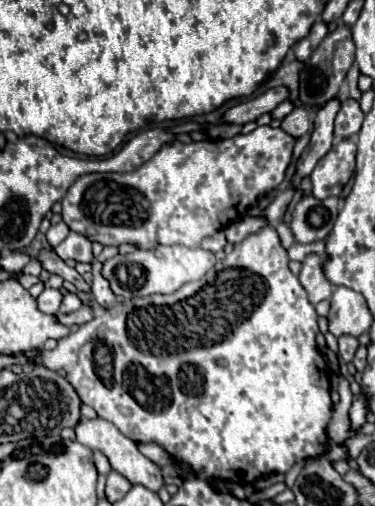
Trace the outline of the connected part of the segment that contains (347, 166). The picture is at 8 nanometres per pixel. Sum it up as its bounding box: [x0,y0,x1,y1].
[310,140,356,200]

